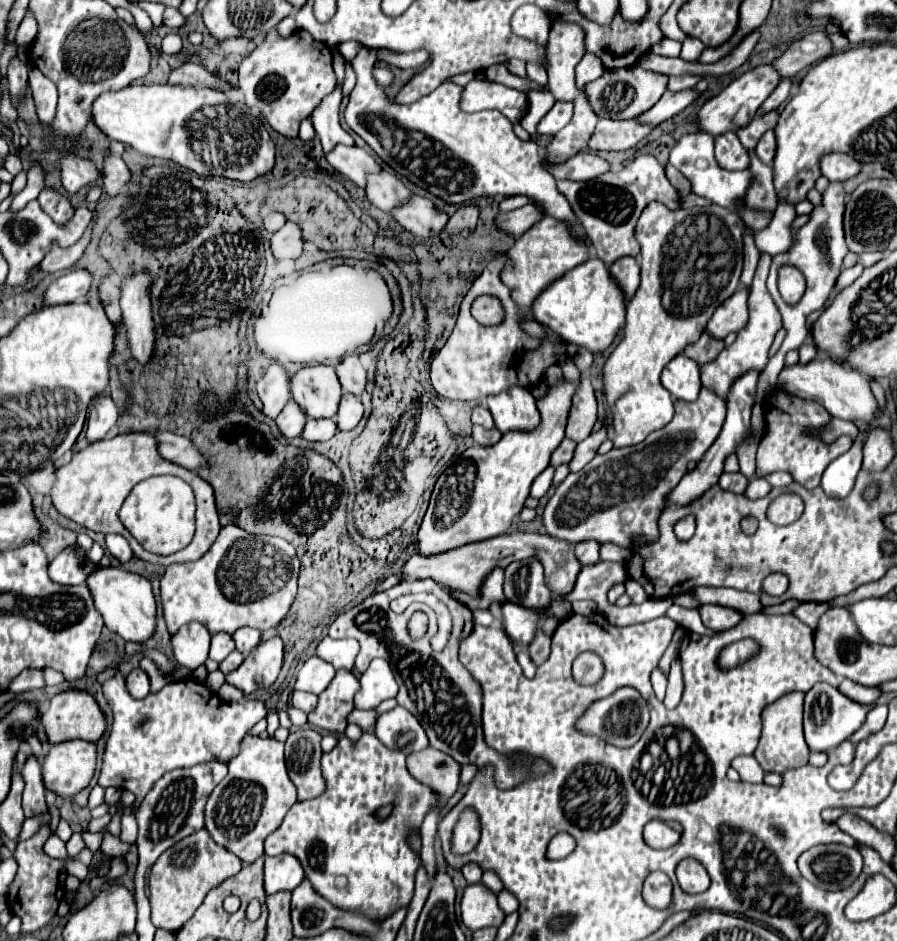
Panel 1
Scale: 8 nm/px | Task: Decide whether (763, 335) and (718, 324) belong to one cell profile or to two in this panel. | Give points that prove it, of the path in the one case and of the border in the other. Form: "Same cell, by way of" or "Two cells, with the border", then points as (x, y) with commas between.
Two cells, with the border (737, 333), (748, 323), (750, 288)

